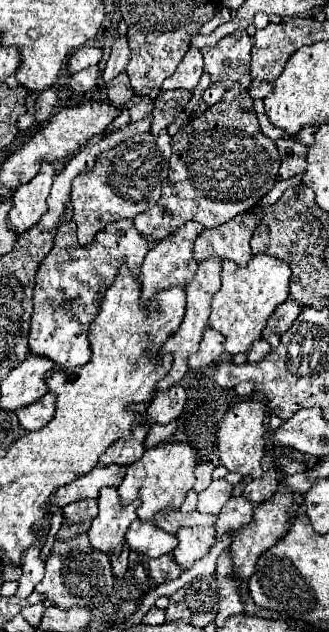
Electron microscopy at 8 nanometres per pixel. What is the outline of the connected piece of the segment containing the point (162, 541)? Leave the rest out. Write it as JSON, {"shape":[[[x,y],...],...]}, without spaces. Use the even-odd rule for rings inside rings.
{"shape":[[[135,521],[131,529],[127,531],[127,547],[137,553],[145,553],[149,557],[161,557],[161,555],[171,555],[175,545],[179,543],[177,535],[171,535],[157,525]]]}

